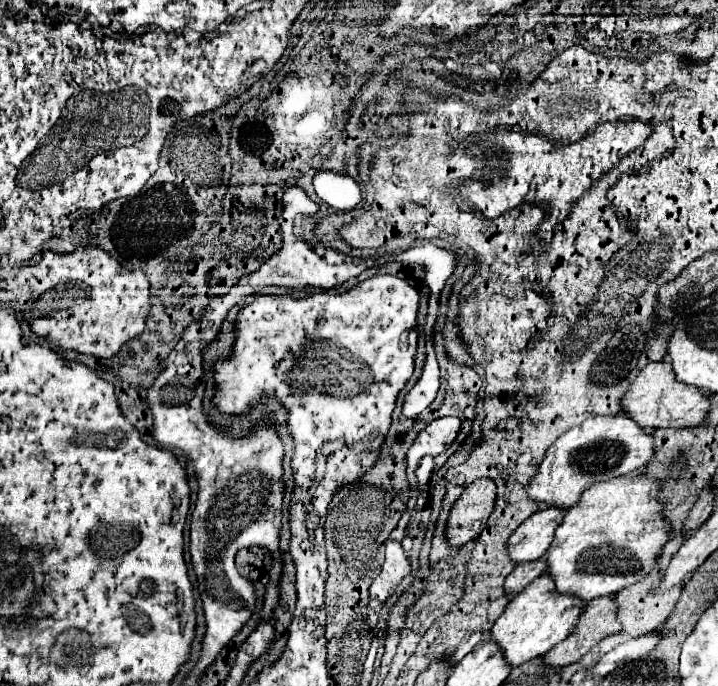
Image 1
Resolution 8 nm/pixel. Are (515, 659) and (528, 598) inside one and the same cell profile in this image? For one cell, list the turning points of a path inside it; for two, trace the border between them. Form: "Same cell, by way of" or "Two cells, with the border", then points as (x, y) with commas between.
Same cell, by way of (518, 638), (518, 611)

